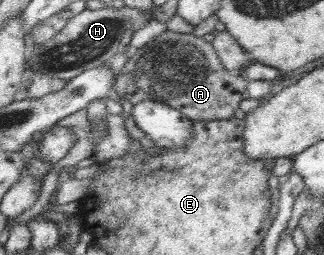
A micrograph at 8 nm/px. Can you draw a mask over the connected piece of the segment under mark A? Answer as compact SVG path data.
M164 32L154 40L150 40L143 48L130 47L128 61L118 74L113 89L121 98L132 104L143 100L155 100L170 105L182 112L191 121L229 120L234 117L242 100L242 92L246 92L247 80L242 75L228 71L219 60L212 43L193 34L178 34L178 32Z

